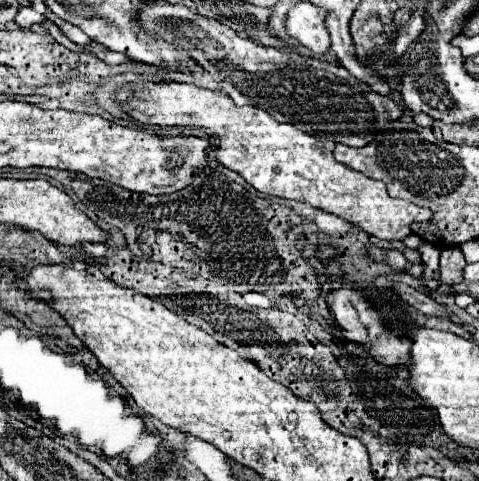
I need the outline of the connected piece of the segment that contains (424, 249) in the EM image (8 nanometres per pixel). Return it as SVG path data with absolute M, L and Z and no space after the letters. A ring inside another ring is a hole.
M424 242L418 252L422 254L422 260L424 260L424 276L426 278L432 278L432 280L438 280L440 272L438 272L438 258L440 258L440 250L430 244L430 242Z

